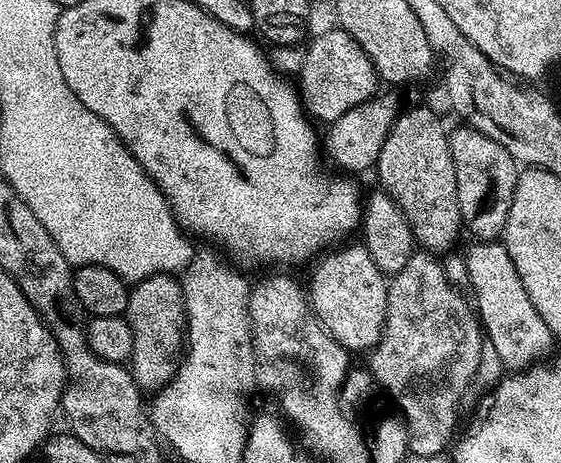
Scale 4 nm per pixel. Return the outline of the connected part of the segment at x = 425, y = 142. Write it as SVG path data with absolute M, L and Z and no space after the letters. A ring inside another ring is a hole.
M417 105L406 113L405 110L398 112L387 139L383 139L376 173L381 184L378 186L403 211L414 242L422 250L441 255L456 243L457 231L463 226L455 187L455 163L451 159L449 133L431 110Z

